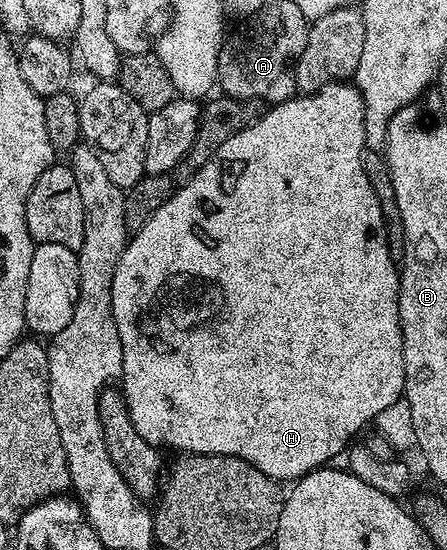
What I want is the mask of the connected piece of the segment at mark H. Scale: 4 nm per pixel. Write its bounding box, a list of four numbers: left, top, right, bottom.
[112,80,404,484]

